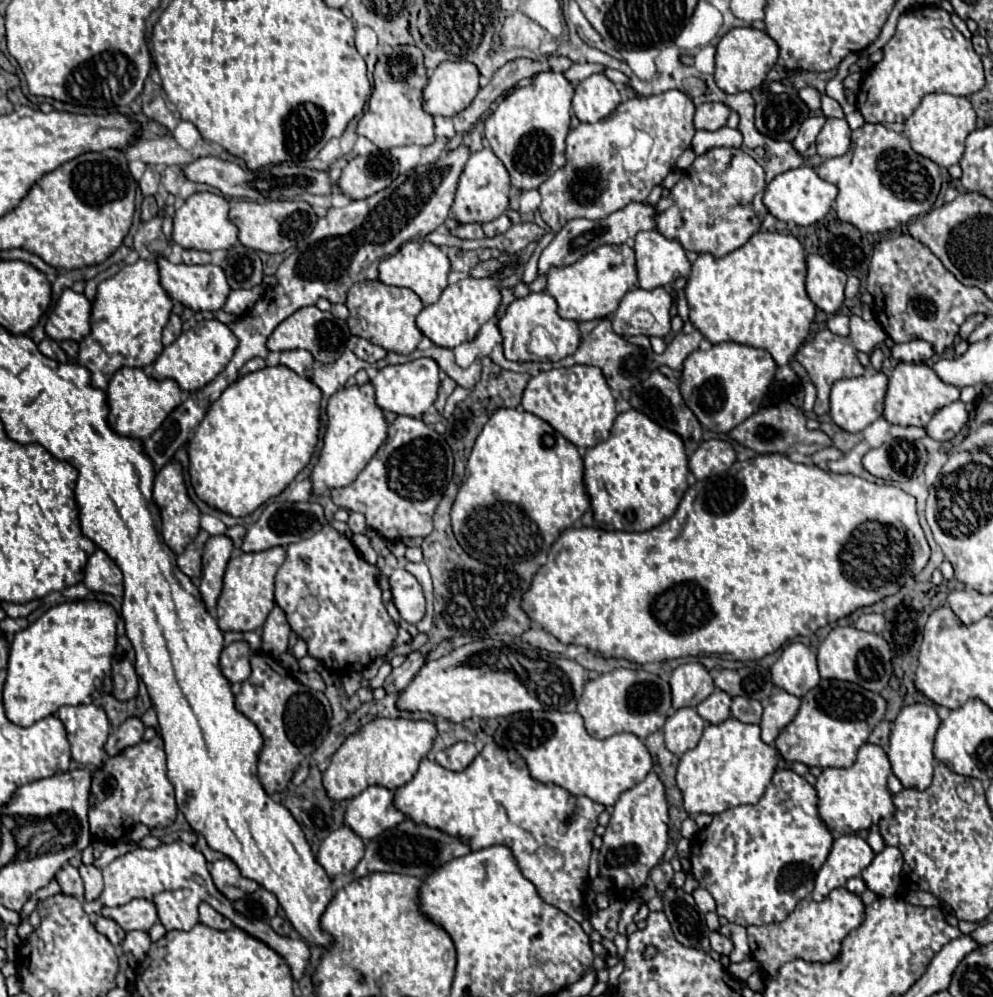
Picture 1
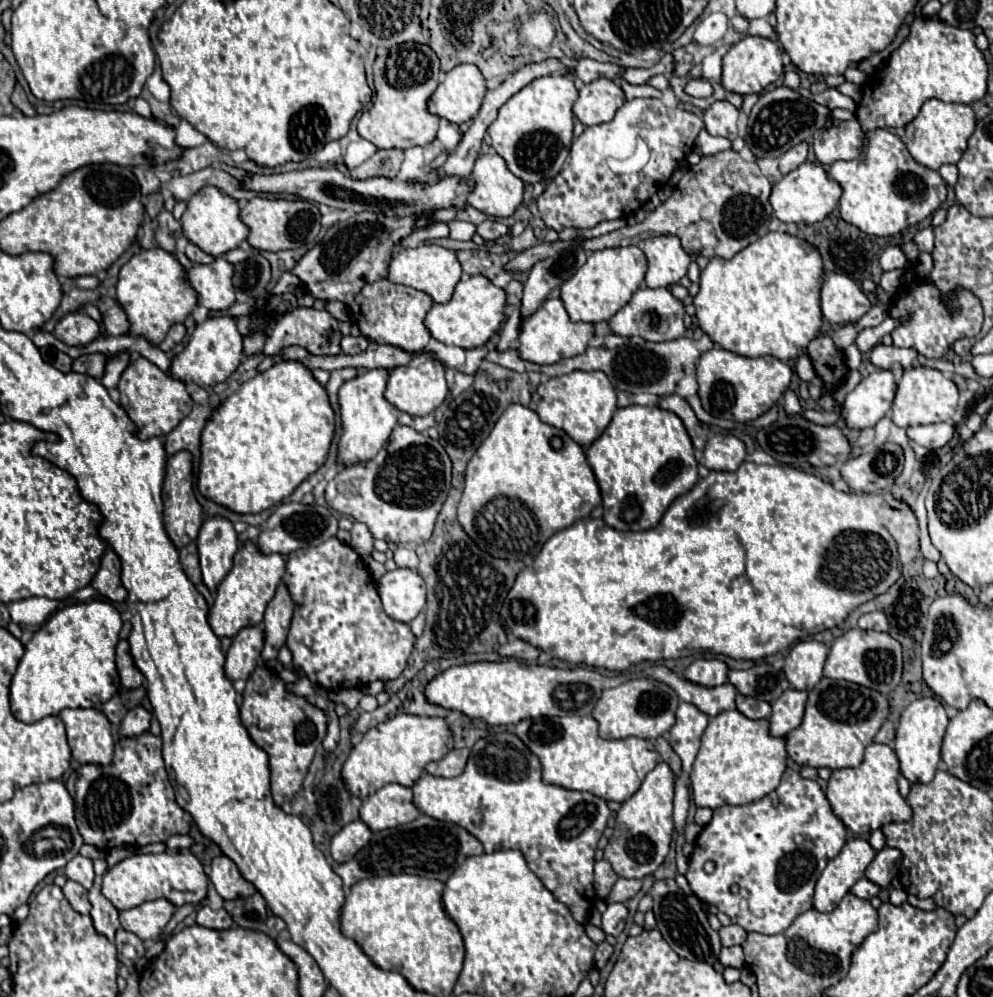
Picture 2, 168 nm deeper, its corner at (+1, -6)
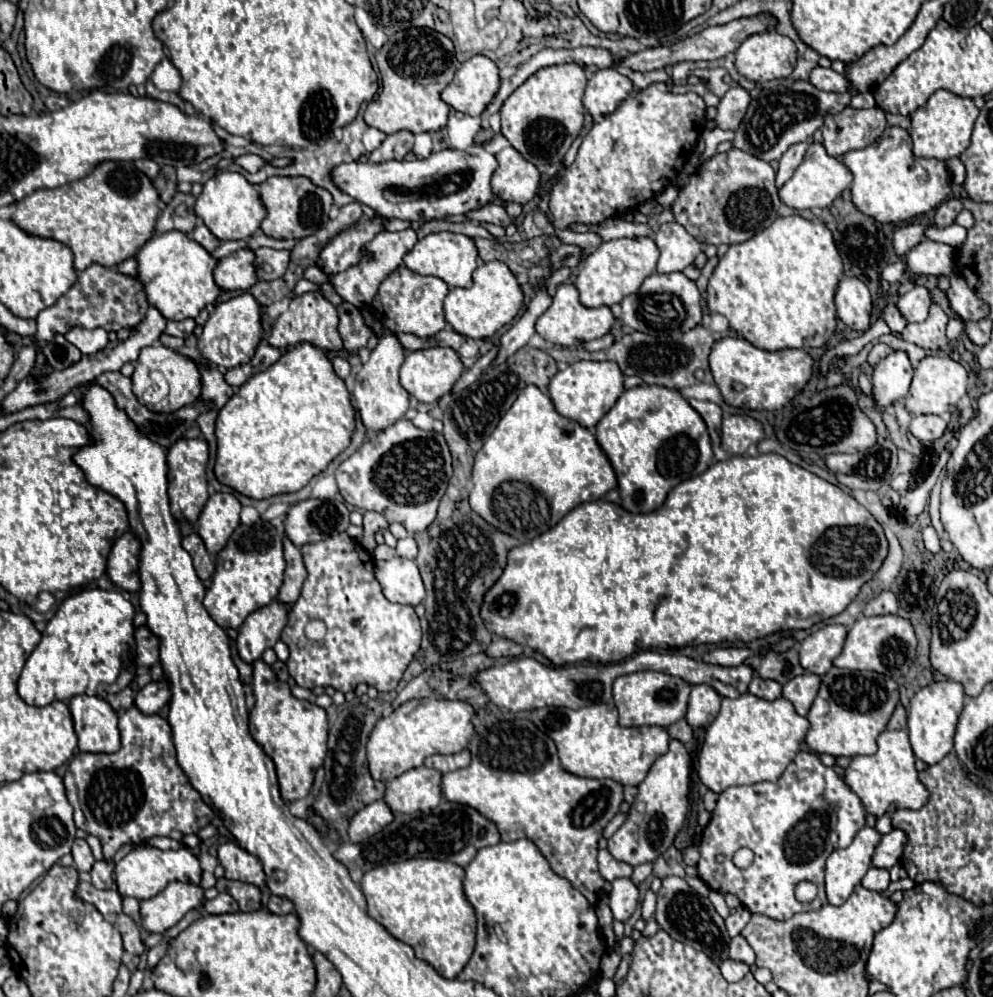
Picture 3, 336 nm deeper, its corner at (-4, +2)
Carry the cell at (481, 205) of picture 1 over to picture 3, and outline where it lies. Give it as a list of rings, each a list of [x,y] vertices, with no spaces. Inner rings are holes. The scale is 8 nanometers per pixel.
[[[506,147],[496,153],[498,169],[492,175],[492,191],[506,203],[528,203],[534,199],[540,187],[540,171],[526,161],[514,147]]]

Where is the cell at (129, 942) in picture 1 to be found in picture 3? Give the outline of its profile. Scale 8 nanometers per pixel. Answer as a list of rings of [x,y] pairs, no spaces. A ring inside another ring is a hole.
[[[120,913],[116,917],[116,927],[122,933],[124,949],[130,951],[130,953],[136,953],[136,949],[142,947],[142,941],[140,941],[140,931],[138,931],[138,925],[134,923],[134,919],[128,917],[128,915],[124,915],[124,913]]]

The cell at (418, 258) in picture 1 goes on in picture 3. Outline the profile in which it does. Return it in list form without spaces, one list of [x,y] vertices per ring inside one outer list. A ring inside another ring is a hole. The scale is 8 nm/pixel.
[[[430,233],[422,237],[414,249],[404,257],[404,265],[420,275],[434,275],[446,281],[450,287],[470,287],[472,285],[472,273],[478,267],[478,249],[474,241],[466,235],[458,233]]]

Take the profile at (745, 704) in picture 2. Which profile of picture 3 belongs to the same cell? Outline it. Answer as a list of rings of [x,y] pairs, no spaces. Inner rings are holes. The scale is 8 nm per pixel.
[[[754,677],[748,691],[752,695],[758,695],[762,699],[768,699],[768,701],[774,701],[782,695],[782,685],[778,681],[772,681],[772,679],[762,679],[762,677]]]

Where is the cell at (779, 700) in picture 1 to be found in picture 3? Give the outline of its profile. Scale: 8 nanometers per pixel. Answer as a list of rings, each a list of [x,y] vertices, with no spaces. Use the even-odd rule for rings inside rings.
[[[804,673],[798,677],[792,677],[786,685],[784,685],[784,697],[788,701],[792,701],[794,709],[798,711],[798,715],[806,715],[812,707],[812,701],[818,693],[820,687],[820,677],[814,673]]]

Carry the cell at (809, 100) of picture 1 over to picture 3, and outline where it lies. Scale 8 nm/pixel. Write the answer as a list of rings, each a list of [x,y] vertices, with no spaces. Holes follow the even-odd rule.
[[[816,67],[810,73],[810,83],[822,91],[834,91],[834,93],[842,93],[850,85],[844,75],[836,73],[832,69],[824,69],[824,67]]]

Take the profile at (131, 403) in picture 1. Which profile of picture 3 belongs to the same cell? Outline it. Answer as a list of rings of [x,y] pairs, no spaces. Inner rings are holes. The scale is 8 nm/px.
[[[150,345],[150,347],[144,347],[144,349],[140,351],[140,357],[138,357],[138,361],[136,361],[136,369],[134,369],[134,375],[132,375],[134,393],[136,393],[136,397],[138,397],[140,401],[142,401],[142,393],[146,391],[148,375],[150,375],[150,371],[154,371],[154,369],[160,371],[160,373],[168,379],[168,383],[170,383],[170,395],[168,395],[166,399],[162,399],[160,403],[152,405],[154,411],[164,411],[164,413],[166,413],[166,411],[176,411],[178,407],[190,405],[190,403],[194,403],[194,401],[200,397],[202,377],[200,377],[198,365],[196,365],[192,359],[188,359],[188,357],[184,357],[184,355],[168,349],[168,347],[164,347],[164,345]]]

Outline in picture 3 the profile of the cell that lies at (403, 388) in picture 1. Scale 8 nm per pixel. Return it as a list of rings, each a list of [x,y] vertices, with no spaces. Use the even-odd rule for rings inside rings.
[[[450,347],[418,349],[418,351],[410,351],[406,355],[406,361],[404,361],[402,369],[400,369],[400,383],[418,401],[436,403],[440,397],[450,393],[452,385],[458,381],[462,371],[464,371],[464,365],[460,361],[460,355],[454,349],[450,349]]]

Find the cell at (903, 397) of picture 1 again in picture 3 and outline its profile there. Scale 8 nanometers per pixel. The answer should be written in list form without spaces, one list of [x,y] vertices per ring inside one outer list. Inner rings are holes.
[[[924,357],[914,371],[914,379],[906,395],[906,409],[916,415],[922,413],[942,415],[948,411],[948,407],[956,405],[956,401],[966,393],[966,387],[968,387],[968,373],[958,361],[950,357]]]

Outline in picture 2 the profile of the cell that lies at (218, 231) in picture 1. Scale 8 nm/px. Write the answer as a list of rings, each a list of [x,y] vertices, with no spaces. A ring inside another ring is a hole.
[[[203,187],[187,201],[187,209],[181,217],[181,227],[183,227],[183,235],[193,245],[197,245],[201,251],[205,251],[213,257],[219,257],[231,249],[237,249],[239,243],[245,241],[245,237],[249,233],[249,229],[239,219],[237,201],[223,195],[217,187]]]

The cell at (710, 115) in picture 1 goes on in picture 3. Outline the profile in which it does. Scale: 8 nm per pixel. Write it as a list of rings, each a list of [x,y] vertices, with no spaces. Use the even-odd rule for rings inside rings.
[[[736,85],[732,87],[718,103],[718,113],[716,113],[716,125],[720,129],[736,129],[738,123],[742,121],[742,115],[746,113],[746,107],[750,103],[750,95],[744,87]]]

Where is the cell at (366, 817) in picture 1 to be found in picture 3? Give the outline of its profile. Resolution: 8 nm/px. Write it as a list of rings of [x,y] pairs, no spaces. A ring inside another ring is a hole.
[[[416,767],[388,783],[384,801],[394,813],[432,811],[442,801],[442,773],[428,767]]]

